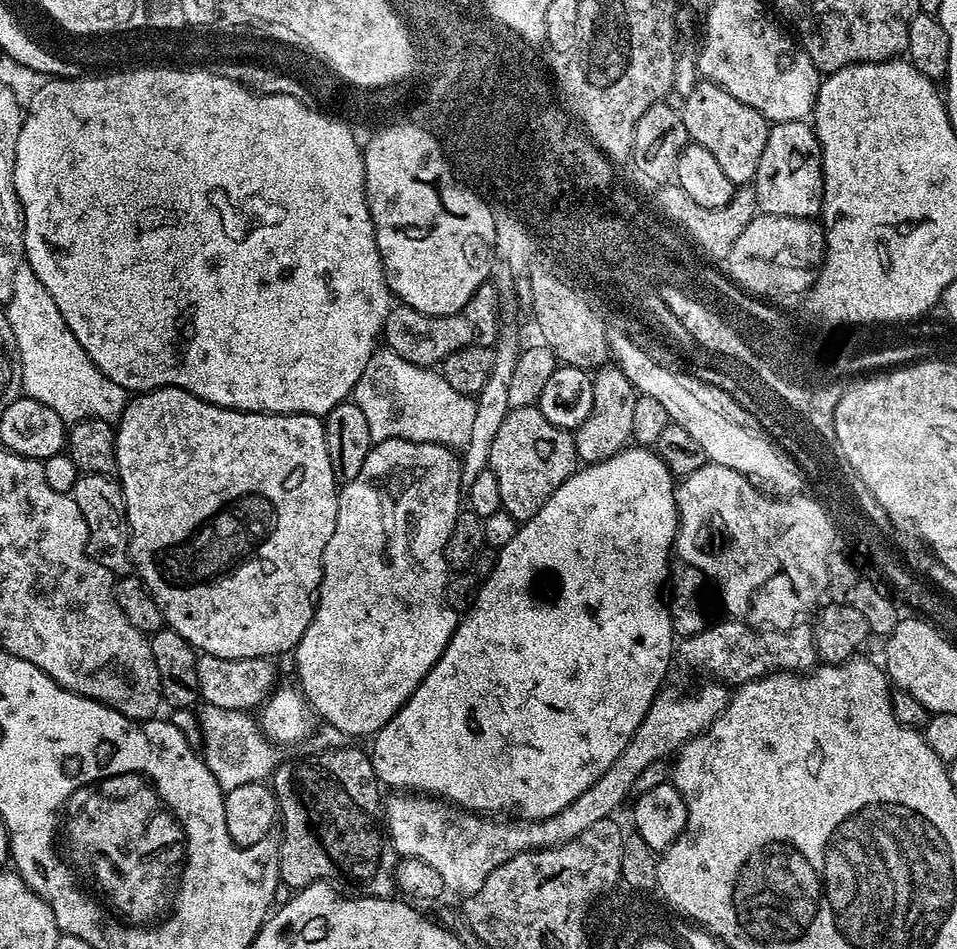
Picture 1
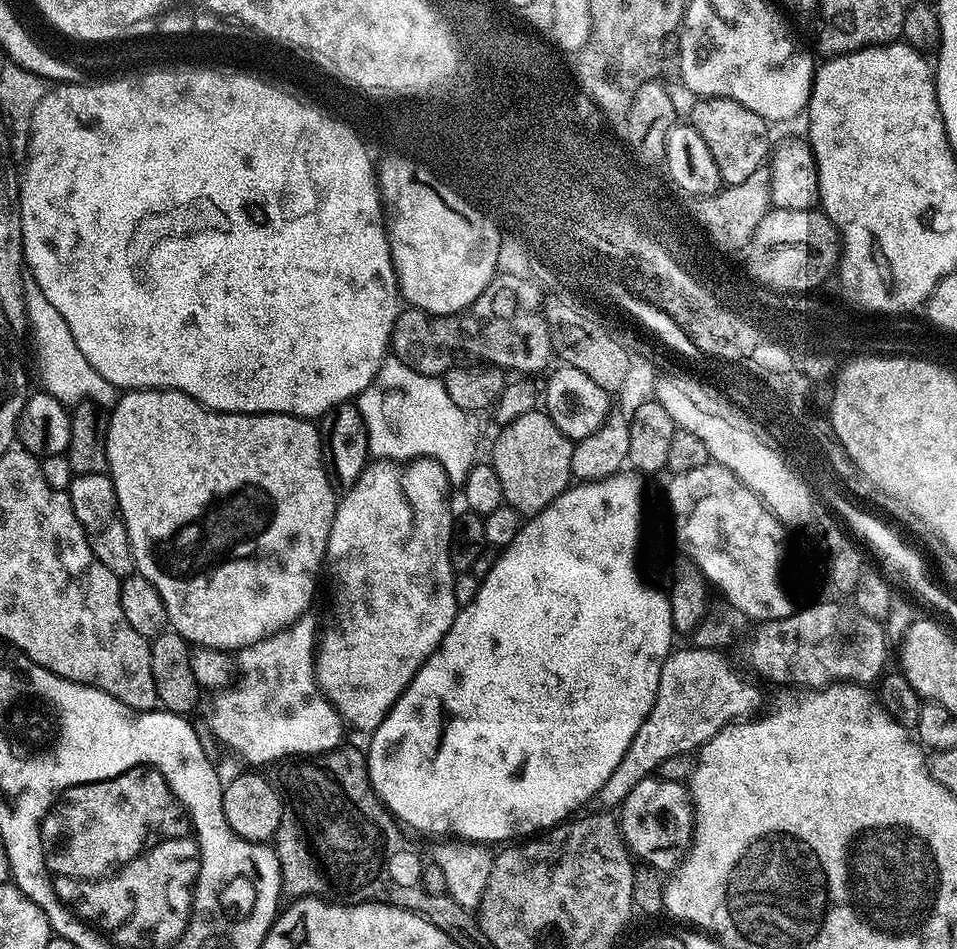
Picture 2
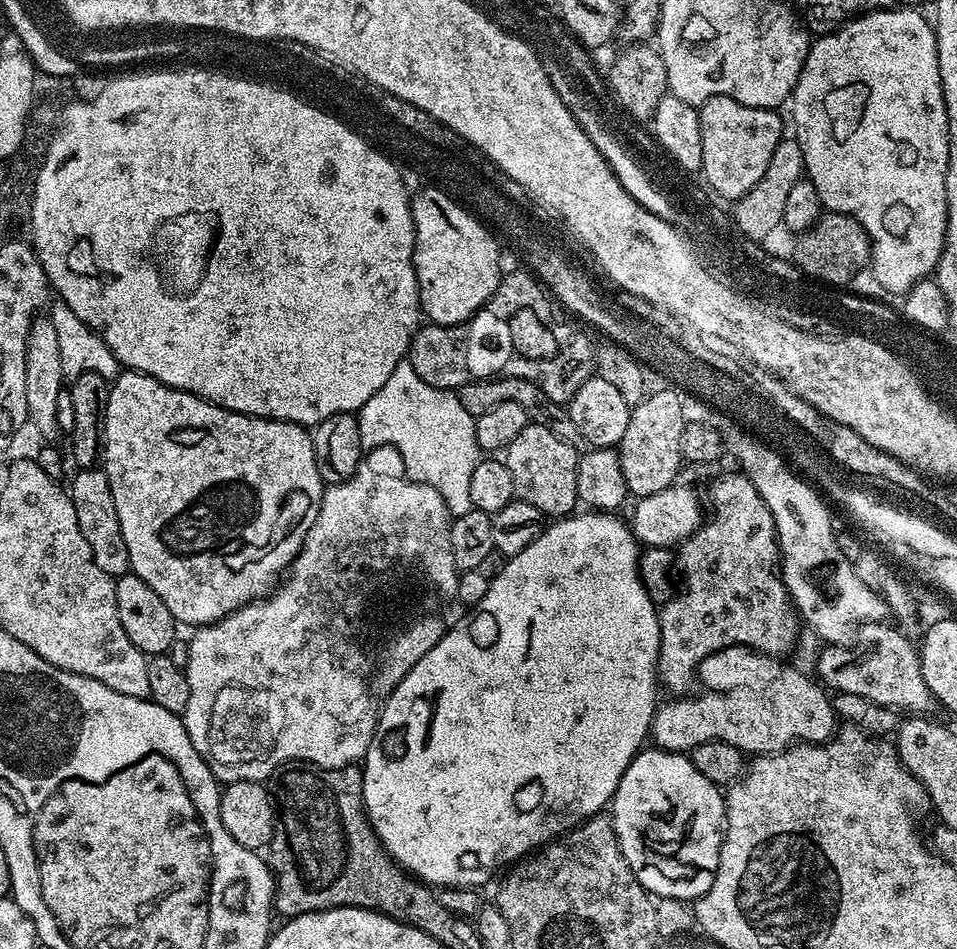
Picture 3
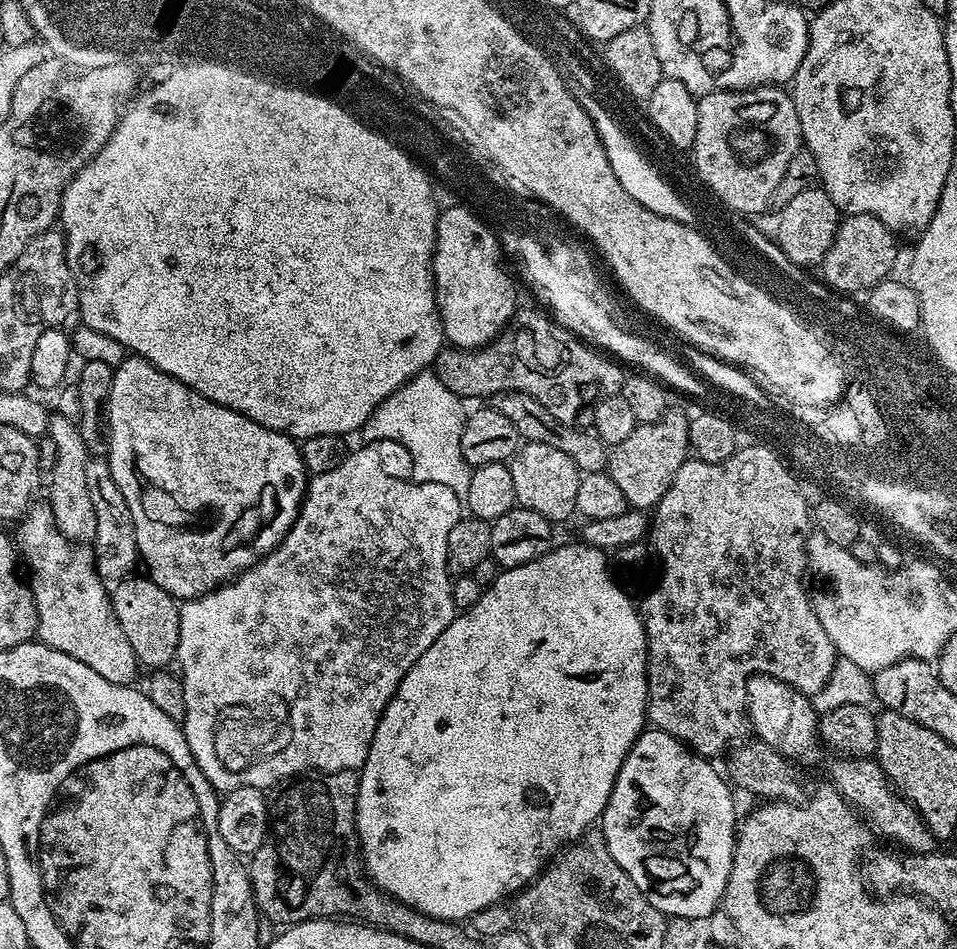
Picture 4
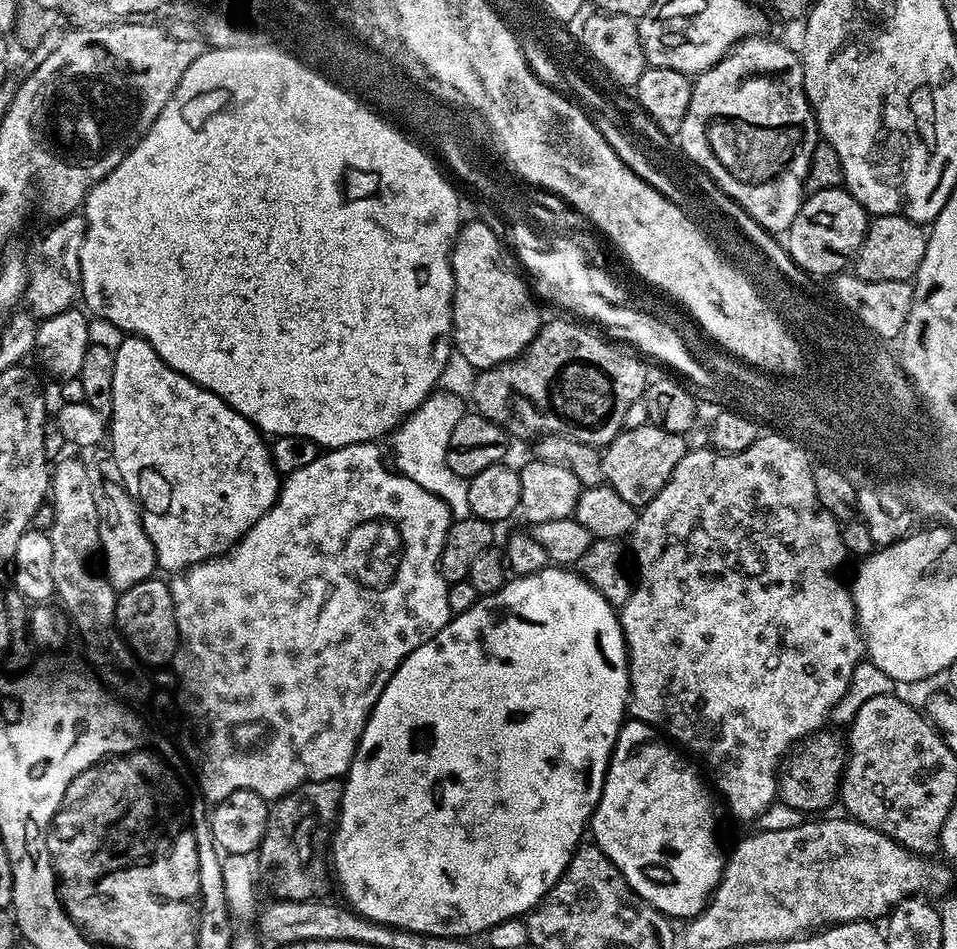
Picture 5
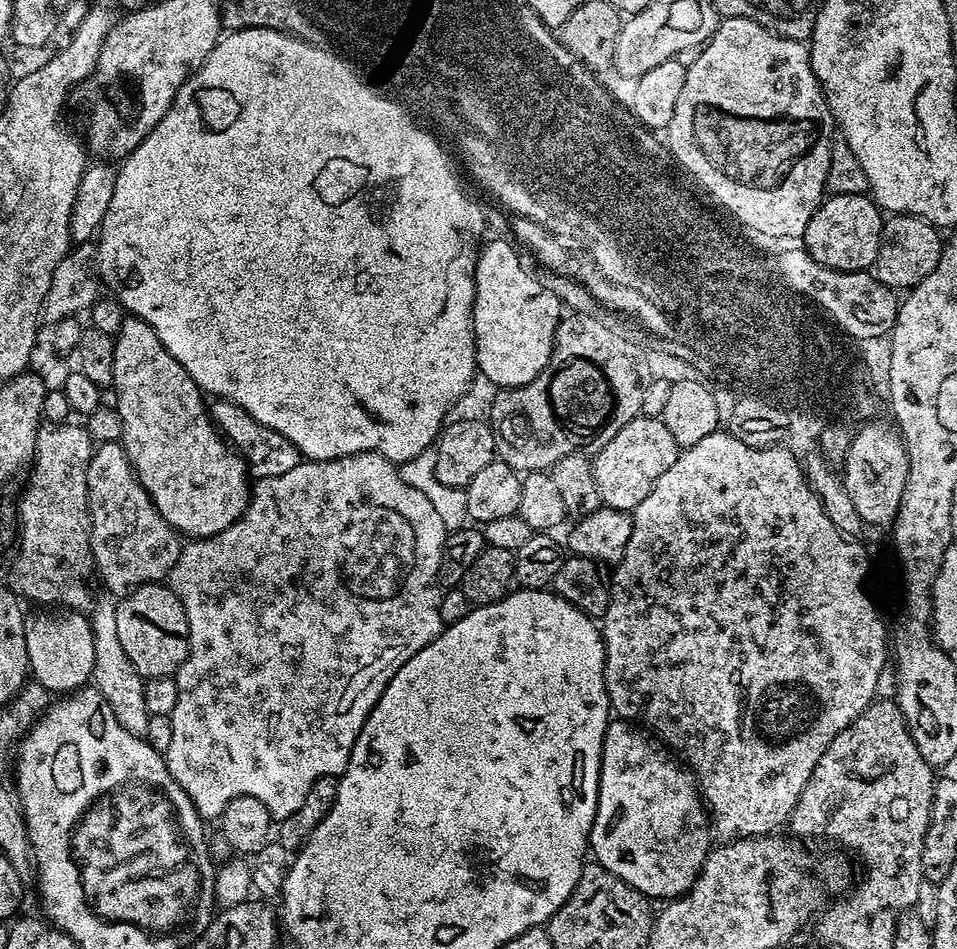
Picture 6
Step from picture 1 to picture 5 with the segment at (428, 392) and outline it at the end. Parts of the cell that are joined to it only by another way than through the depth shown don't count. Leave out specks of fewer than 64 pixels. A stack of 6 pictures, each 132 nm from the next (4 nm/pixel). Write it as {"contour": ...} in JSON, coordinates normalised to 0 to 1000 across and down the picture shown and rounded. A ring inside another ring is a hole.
{"contour":[[[463,411],[452,412],[438,428],[410,453],[408,465],[412,474],[413,494],[442,515],[449,516],[455,523],[462,524],[472,540],[473,547],[482,548],[492,543],[490,529],[490,505],[470,494],[465,487],[469,472],[470,458],[487,436],[484,420]]]}

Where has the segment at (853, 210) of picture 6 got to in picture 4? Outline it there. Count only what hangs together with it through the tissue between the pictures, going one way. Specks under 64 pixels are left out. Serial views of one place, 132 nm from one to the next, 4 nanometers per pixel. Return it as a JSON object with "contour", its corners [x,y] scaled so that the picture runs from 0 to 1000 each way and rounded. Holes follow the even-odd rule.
{"contour":[[[850,196],[838,200],[838,204],[833,204],[831,209],[825,209],[825,213],[816,215],[807,222],[792,236],[805,255],[815,260],[828,277],[837,280],[860,279],[863,263],[867,263],[867,259],[874,253],[874,243],[880,231],[880,224],[867,209],[867,204],[863,204],[860,197]]]}

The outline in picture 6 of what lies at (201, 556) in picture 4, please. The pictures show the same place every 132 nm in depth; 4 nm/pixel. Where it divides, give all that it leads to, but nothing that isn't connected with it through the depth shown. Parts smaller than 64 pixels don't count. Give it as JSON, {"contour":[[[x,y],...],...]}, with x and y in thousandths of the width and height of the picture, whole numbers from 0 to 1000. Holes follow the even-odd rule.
{"contour":[[[134,333],[119,355],[119,429],[126,438],[125,464],[142,503],[157,521],[165,542],[192,567],[212,567],[230,561],[255,541],[261,526],[261,497],[254,481],[243,474],[222,445],[209,408],[169,365],[165,352],[142,333]]]}

